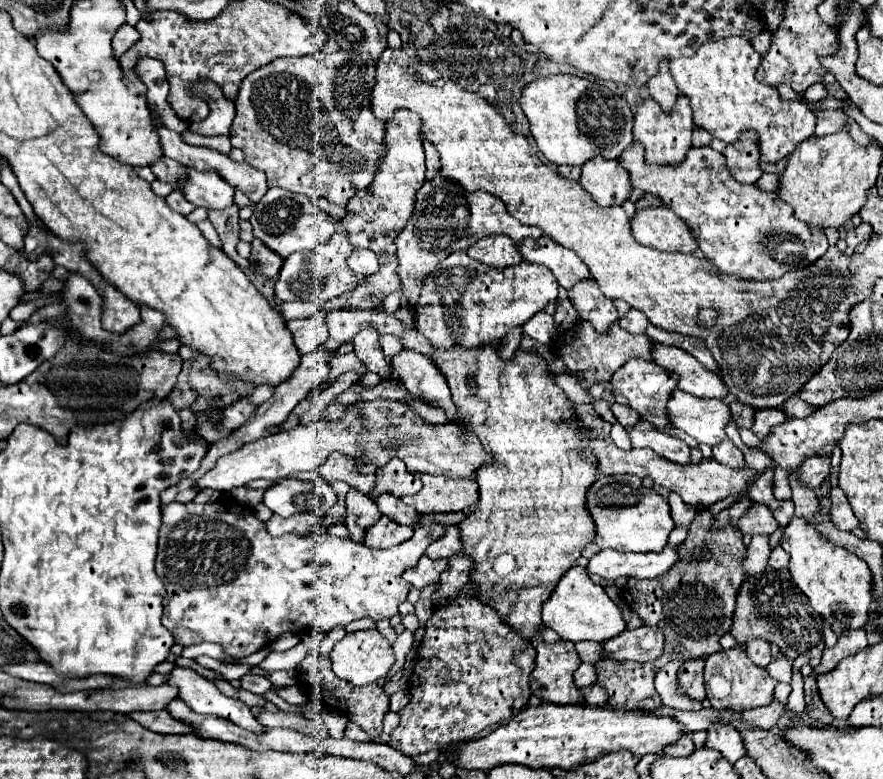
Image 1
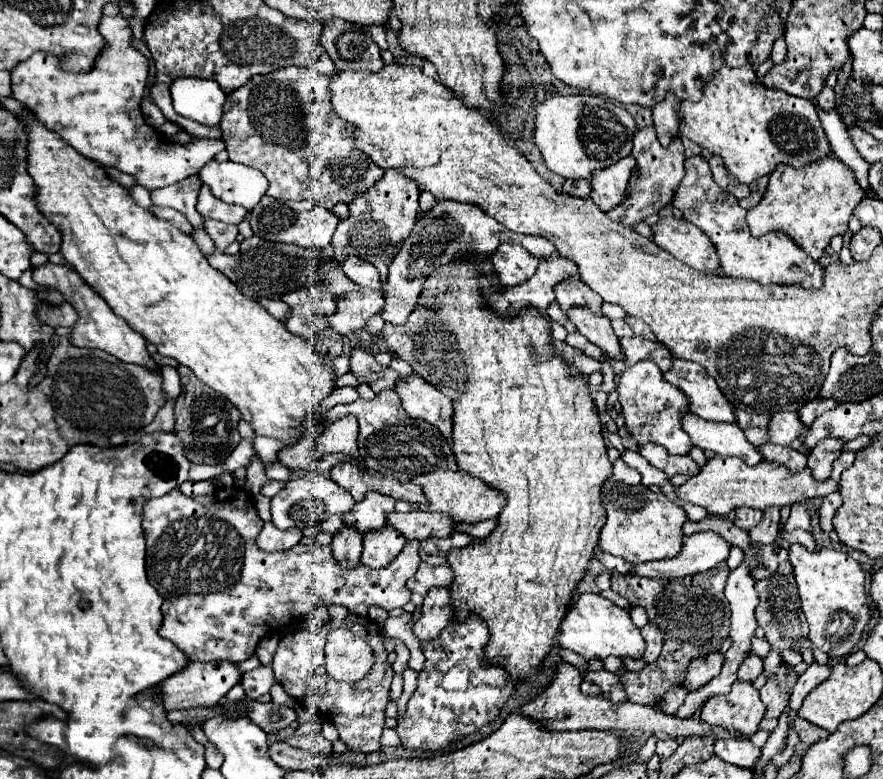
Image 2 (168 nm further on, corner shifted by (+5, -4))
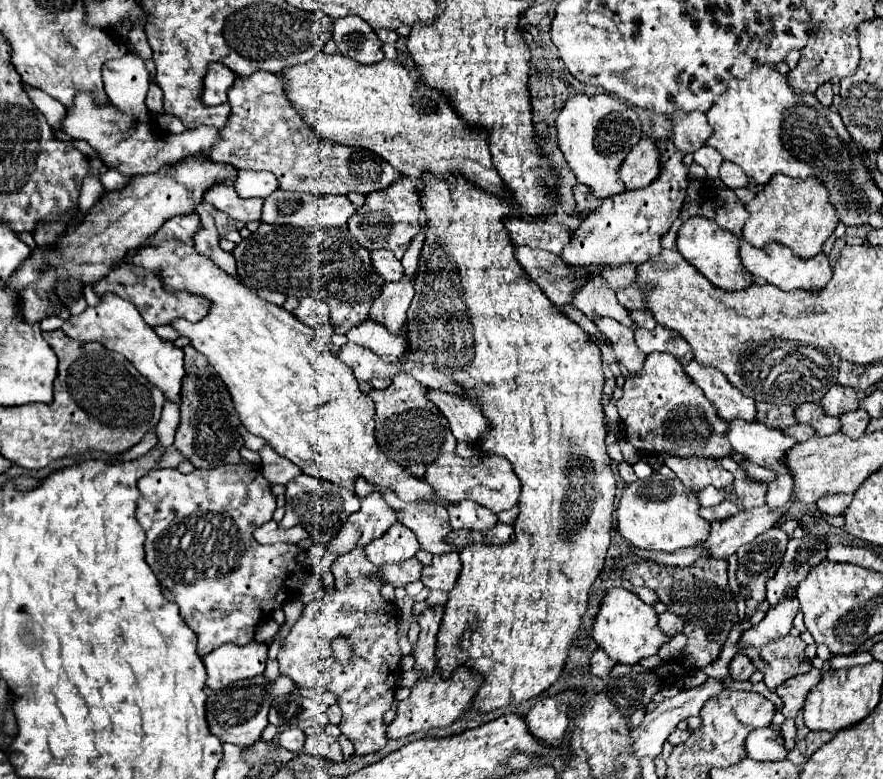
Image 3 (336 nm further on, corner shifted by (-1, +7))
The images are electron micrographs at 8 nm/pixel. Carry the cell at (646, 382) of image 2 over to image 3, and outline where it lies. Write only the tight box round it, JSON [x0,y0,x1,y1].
[617,353,733,457]

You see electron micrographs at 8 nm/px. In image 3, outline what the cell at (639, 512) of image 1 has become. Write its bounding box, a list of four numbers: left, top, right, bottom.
[617,473,711,553]

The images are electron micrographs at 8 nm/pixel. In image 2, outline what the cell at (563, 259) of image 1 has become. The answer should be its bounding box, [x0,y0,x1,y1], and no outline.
[555,276,603,314]

